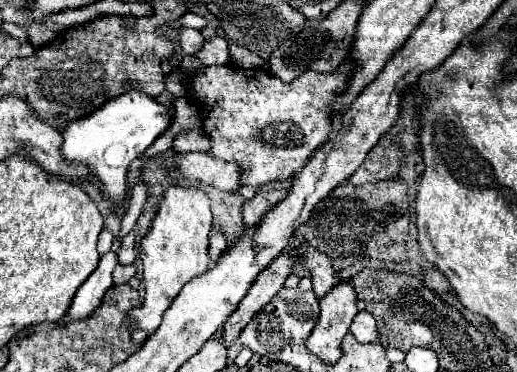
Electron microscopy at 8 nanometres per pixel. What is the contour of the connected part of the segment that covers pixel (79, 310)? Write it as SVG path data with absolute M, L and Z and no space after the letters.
M107 252L101 256L101 262L97 266L97 270L79 286L71 308L65 314L65 326L77 320L85 320L93 314L93 310L97 310L101 306L101 300L105 296L105 292L113 286L113 278L111 272L117 266L117 254L115 252Z

